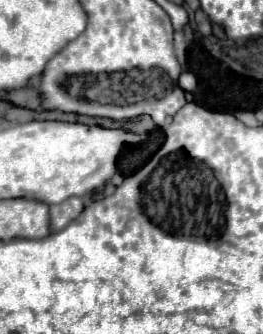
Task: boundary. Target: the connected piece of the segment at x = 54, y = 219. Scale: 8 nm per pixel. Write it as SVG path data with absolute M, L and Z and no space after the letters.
M69 197L59 205L51 207L51 231L61 231L63 227L67 227L79 213L83 211L83 201L81 197Z

